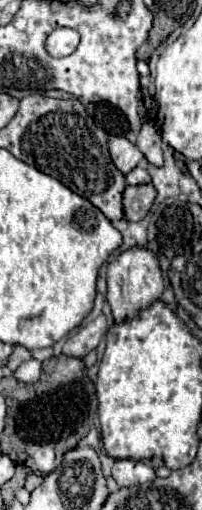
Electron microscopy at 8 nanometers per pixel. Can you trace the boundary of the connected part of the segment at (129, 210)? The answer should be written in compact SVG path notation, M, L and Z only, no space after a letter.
M151 183L127 187L123 193L125 219L127 221L141 221L149 213L155 197L157 197L157 189Z

